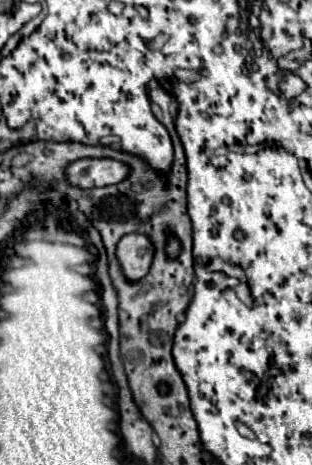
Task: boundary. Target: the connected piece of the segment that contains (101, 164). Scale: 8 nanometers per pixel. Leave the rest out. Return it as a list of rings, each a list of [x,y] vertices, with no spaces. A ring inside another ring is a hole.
[[[85,158],[69,164],[69,182],[79,188],[119,184],[127,178],[127,164],[113,158]]]

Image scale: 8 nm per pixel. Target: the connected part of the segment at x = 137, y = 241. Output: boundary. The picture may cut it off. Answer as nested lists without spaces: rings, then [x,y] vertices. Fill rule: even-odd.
[[[127,234],[121,238],[117,246],[117,256],[123,268],[123,274],[129,280],[141,280],[147,274],[147,268],[151,268],[153,260],[153,244],[143,234]]]

